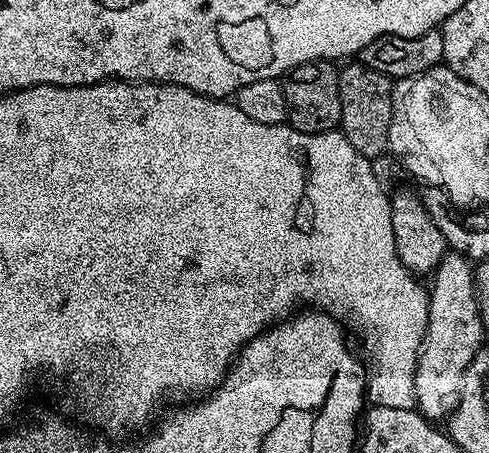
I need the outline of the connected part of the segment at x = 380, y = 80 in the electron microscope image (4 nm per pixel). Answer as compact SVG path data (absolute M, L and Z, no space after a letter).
M350 62L338 74L340 86L340 118L342 123L340 131L342 135L352 142L352 146L367 158L387 155L390 147L388 138L388 126L392 126L392 87L391 77L380 74L361 62Z

